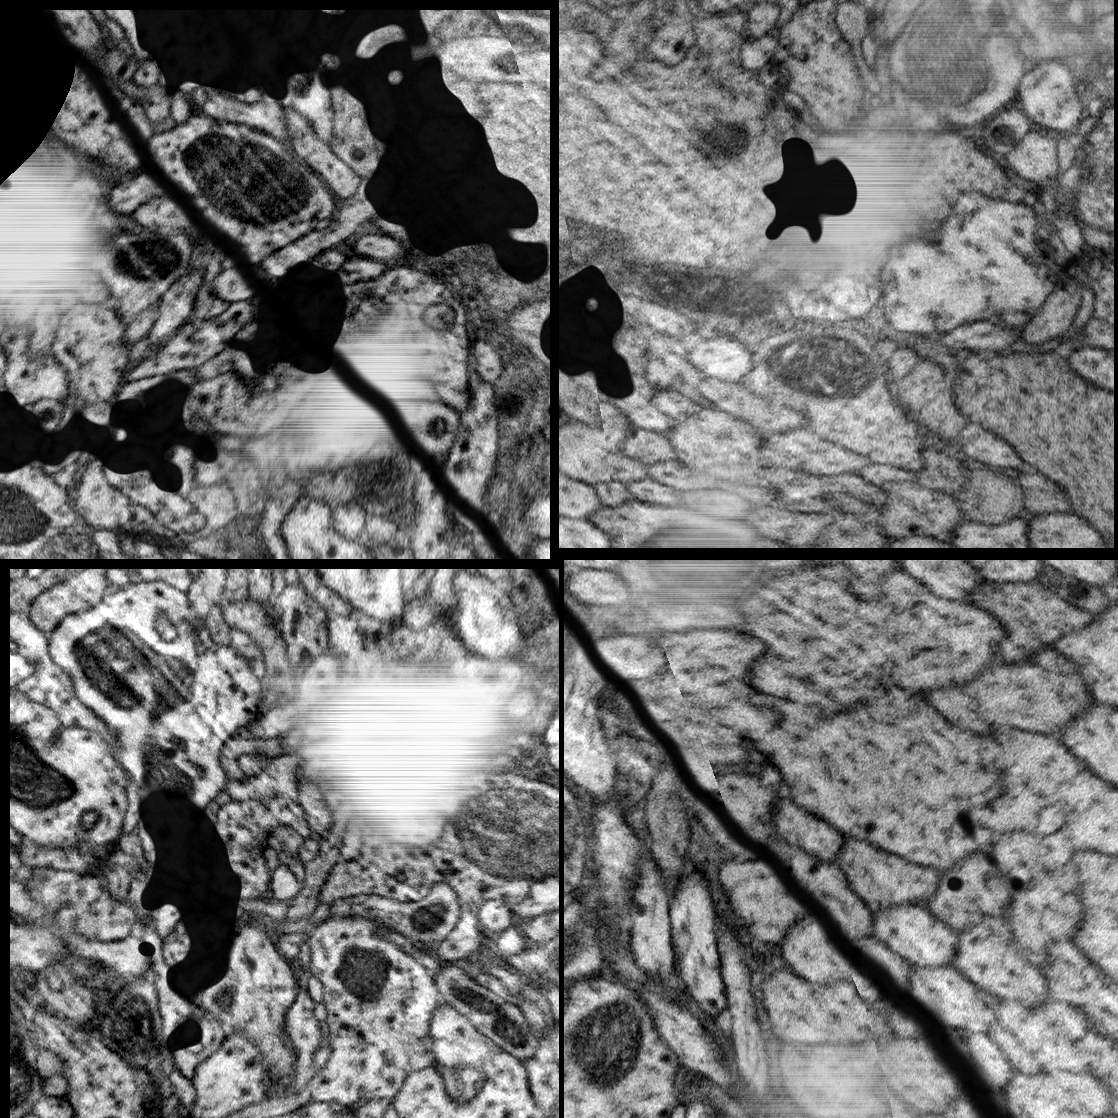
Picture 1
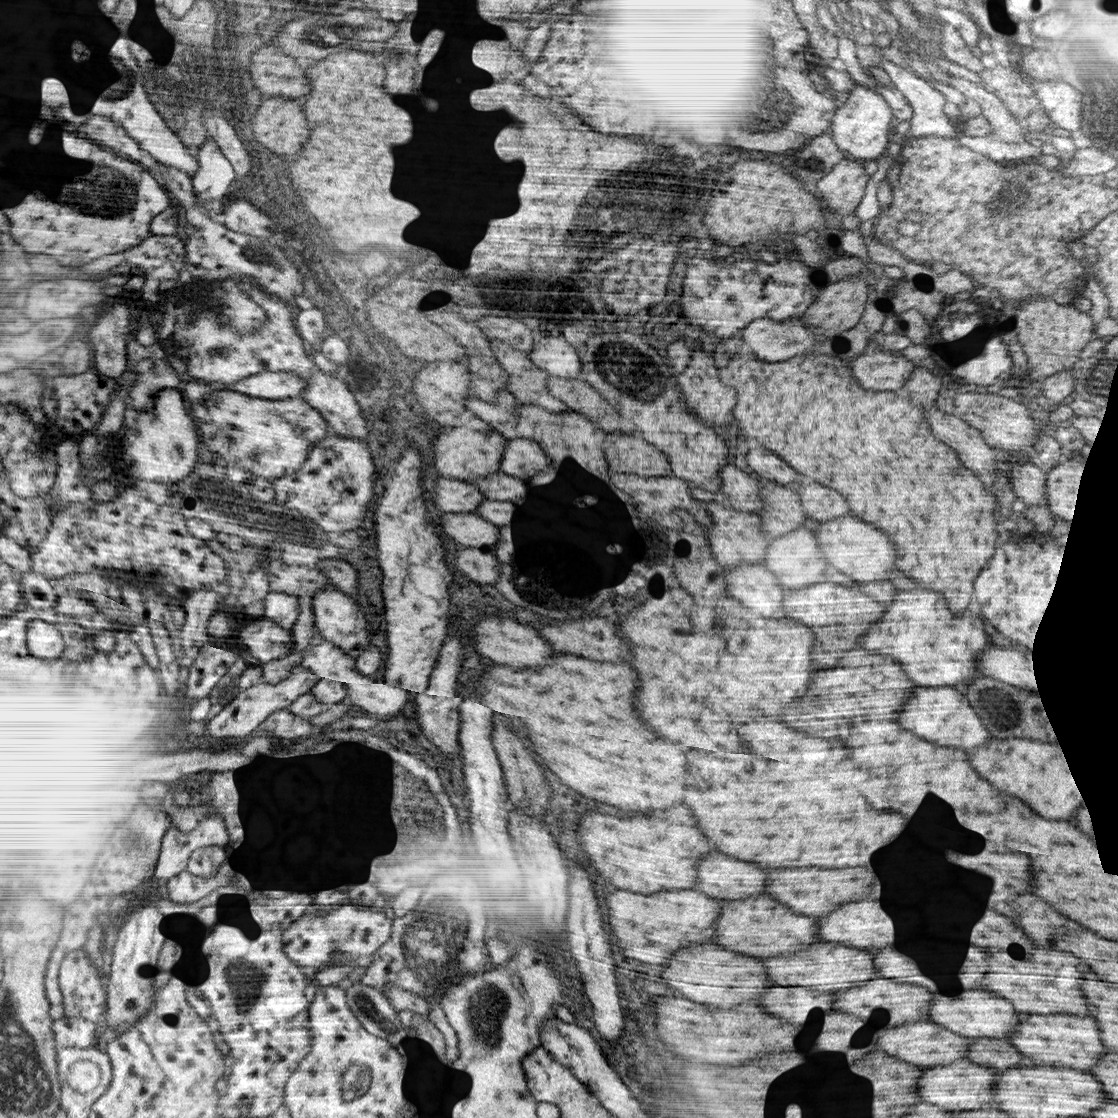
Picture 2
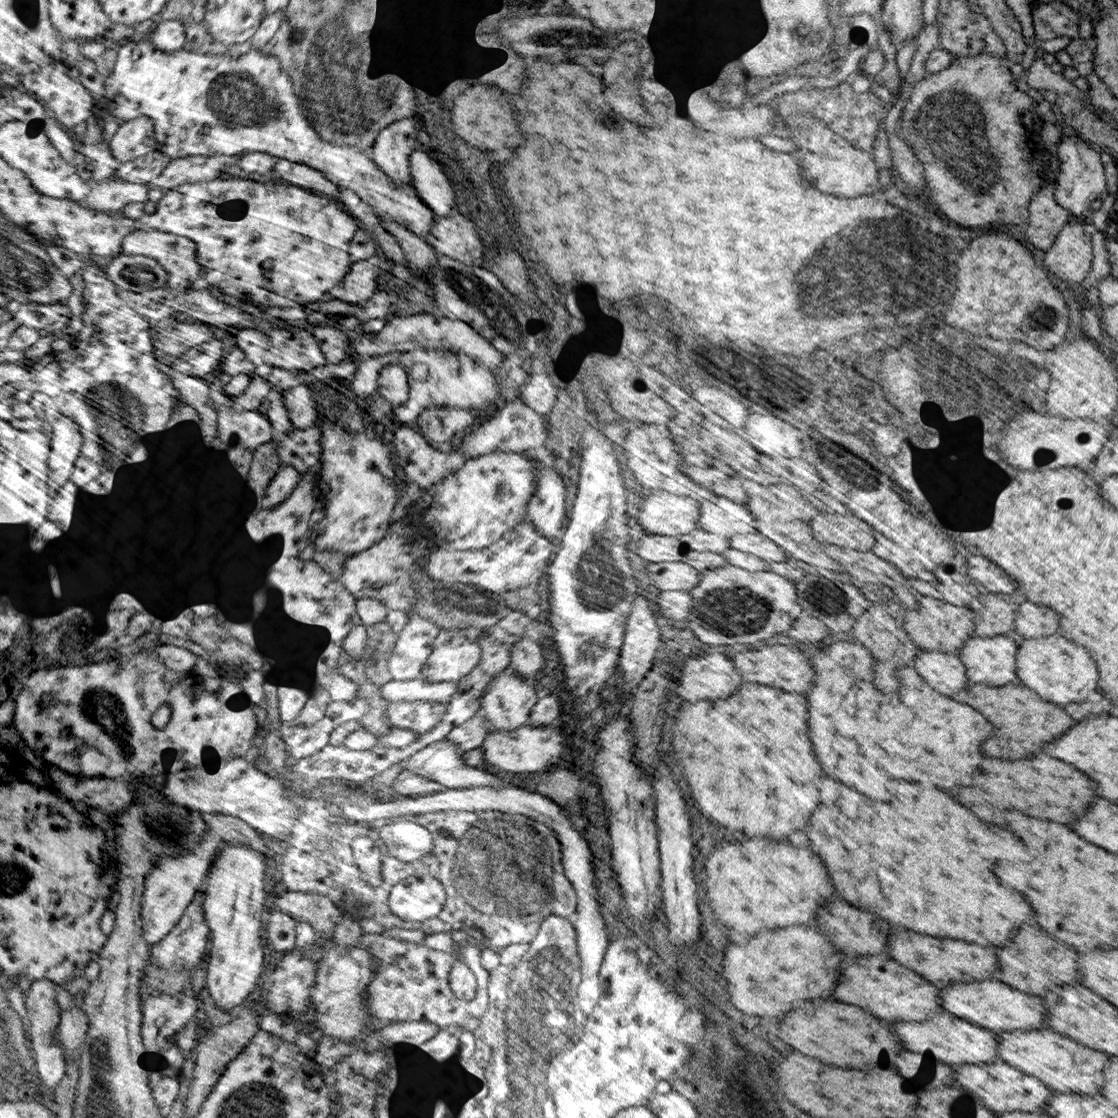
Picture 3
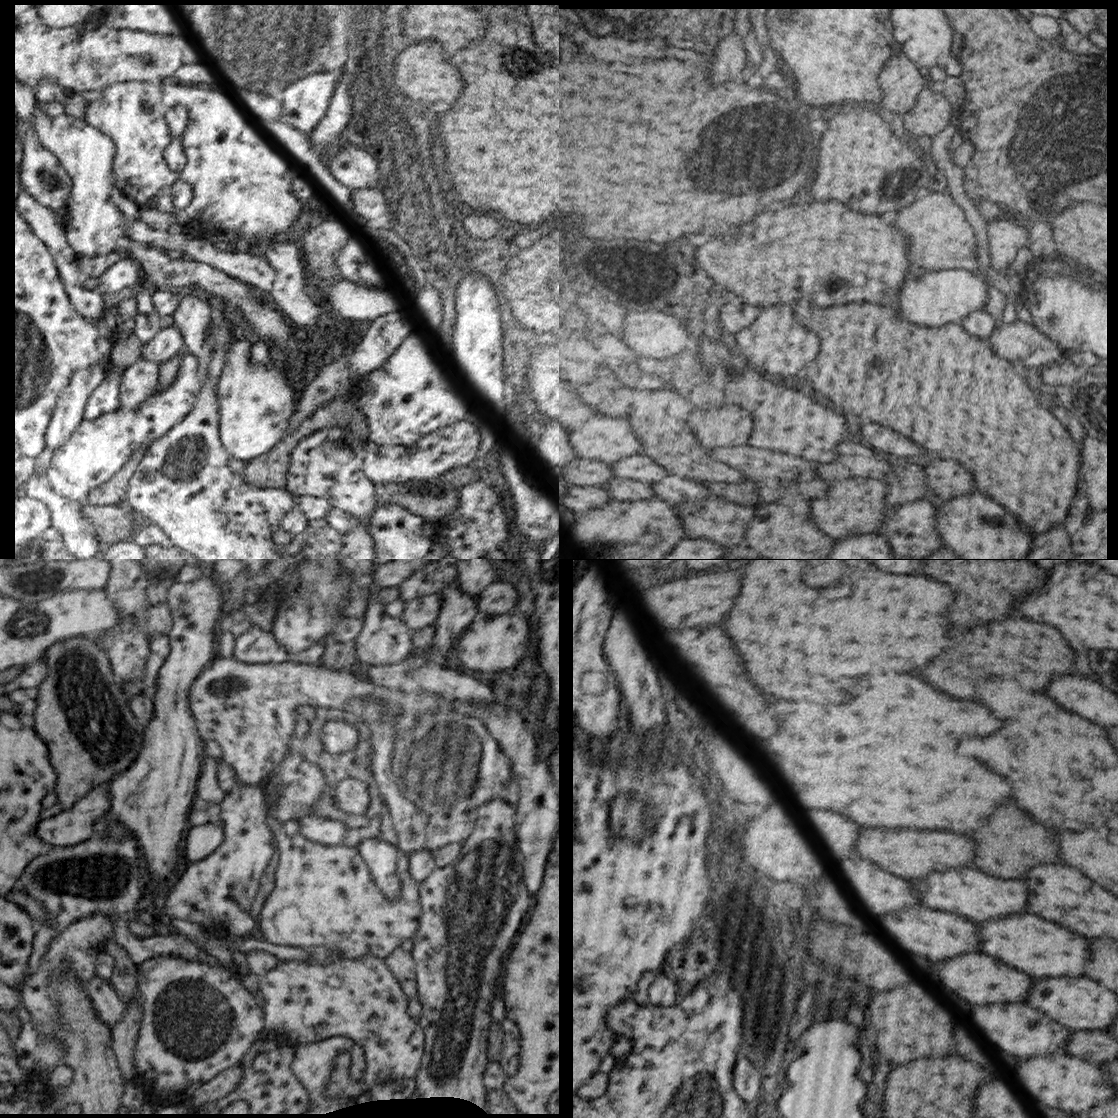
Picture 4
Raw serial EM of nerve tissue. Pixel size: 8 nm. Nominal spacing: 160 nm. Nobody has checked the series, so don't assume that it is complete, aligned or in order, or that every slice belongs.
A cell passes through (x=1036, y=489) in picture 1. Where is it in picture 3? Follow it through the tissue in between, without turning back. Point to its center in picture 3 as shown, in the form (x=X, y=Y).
(x=1032, y=621)

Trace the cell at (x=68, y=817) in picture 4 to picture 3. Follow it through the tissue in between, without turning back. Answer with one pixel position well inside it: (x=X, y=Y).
(x=171, y=888)

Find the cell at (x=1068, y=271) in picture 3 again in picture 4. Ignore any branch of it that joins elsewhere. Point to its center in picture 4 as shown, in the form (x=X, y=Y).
(x=932, y=113)

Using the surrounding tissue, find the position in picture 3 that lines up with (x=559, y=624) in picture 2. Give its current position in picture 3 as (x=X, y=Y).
(x=724, y=647)

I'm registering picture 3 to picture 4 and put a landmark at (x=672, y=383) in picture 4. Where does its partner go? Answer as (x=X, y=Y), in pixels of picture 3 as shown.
(x=814, y=488)

